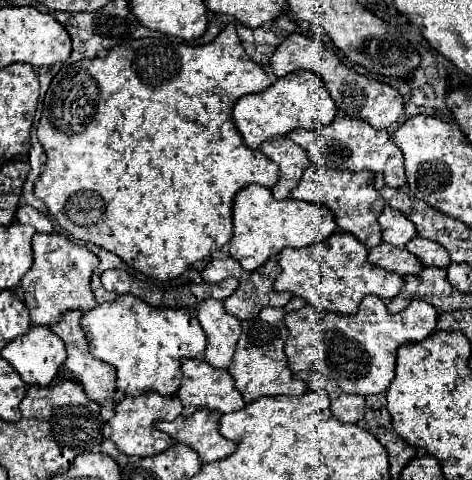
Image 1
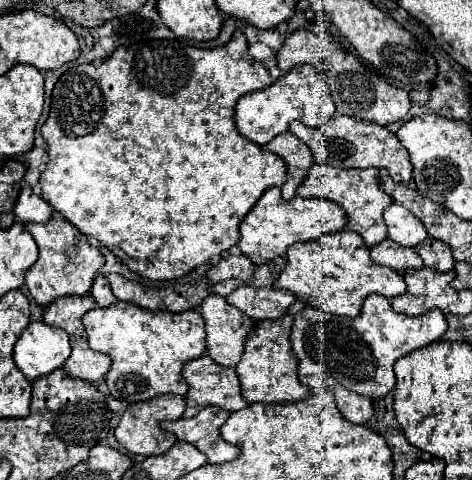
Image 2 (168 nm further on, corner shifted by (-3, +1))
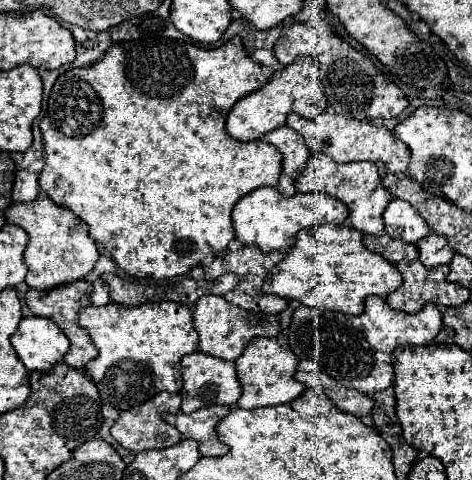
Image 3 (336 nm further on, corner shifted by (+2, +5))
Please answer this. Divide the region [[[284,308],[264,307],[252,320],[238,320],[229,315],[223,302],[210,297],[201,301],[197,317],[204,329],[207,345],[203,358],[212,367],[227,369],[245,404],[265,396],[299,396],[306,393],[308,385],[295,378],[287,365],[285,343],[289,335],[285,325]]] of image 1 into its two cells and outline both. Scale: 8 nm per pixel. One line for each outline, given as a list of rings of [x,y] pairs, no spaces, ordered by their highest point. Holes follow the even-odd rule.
[[[213,297],[201,301],[197,317],[207,338],[202,357],[212,367],[227,369],[240,337],[241,320],[229,315],[223,302]]]
[[[264,307],[252,320],[241,320],[241,332],[234,356],[227,370],[245,404],[265,396],[299,396],[306,393],[308,385],[295,378],[287,365],[285,343],[289,335],[285,325],[284,308]]]

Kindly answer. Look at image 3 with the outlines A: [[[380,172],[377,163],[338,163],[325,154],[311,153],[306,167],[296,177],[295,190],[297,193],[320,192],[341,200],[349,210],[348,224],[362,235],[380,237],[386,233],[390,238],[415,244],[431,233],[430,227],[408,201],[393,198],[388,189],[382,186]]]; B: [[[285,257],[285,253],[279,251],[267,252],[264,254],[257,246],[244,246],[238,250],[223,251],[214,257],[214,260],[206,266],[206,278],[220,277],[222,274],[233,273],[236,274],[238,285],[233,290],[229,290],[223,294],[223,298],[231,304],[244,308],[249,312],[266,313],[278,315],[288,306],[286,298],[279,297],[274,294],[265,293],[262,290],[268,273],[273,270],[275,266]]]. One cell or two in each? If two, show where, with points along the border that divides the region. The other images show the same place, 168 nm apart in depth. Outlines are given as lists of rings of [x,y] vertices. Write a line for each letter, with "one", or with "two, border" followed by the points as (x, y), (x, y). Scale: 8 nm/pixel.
A: two, border (393, 199), (387, 204), (382, 213), (383, 230), (385, 232)
B: one

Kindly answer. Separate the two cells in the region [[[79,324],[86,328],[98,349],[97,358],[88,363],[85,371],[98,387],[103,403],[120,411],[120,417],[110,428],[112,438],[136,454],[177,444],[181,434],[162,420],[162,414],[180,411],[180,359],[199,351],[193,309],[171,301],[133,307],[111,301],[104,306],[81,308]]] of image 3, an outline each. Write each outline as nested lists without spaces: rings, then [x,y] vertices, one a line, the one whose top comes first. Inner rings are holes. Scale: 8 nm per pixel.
[[[112,301],[104,306],[89,305],[80,309],[79,324],[86,328],[94,347],[98,349],[97,358],[88,363],[85,371],[98,387],[103,403],[110,404],[119,411],[139,406],[162,391],[180,393],[183,386],[180,359],[199,351],[193,309],[179,302],[163,301],[133,307]]]
[[[162,391],[155,394],[150,400],[146,400],[139,406],[134,406],[129,410],[120,411],[120,417],[110,428],[112,438],[122,448],[129,452],[139,454],[153,449],[169,448],[181,440],[181,434],[176,428],[162,420],[163,413],[177,413],[180,411],[181,396],[179,393],[170,393]]]

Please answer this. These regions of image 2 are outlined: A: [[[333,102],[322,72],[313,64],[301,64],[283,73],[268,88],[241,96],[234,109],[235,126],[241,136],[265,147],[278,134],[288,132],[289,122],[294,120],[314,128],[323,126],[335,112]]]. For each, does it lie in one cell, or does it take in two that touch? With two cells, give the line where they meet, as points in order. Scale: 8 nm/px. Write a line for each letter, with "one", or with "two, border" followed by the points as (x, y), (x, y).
A: one

